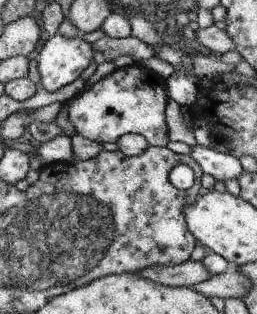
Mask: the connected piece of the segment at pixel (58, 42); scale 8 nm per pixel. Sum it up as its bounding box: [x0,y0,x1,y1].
[37,33,92,92]

